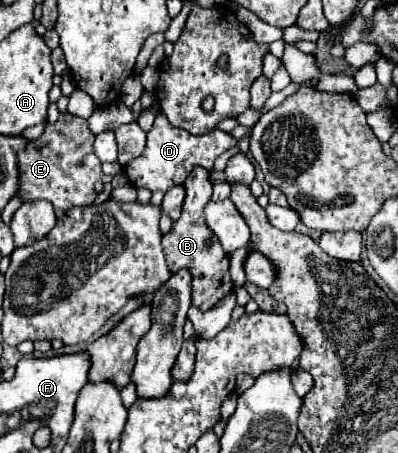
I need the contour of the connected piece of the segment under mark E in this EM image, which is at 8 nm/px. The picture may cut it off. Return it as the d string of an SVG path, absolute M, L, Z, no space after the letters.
M59 113L55 123L47 123L41 139L31 141L27 149L17 153L19 165L19 189L17 195L23 203L49 201L55 209L69 211L73 207L85 207L95 201L95 183L112 181L113 177L101 171L101 161L93 153L95 135L91 133L87 119L71 113Z

